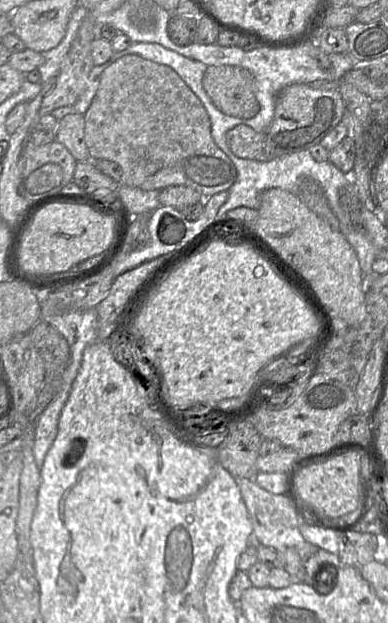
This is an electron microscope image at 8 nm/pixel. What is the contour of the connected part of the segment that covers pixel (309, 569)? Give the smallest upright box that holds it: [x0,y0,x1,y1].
[295,541,340,594]

